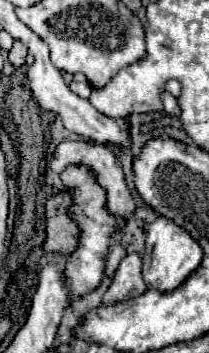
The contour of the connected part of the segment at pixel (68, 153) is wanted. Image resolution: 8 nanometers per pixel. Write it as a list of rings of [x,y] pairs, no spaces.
[[[78,140],[78,142],[64,142],[64,144],[60,144],[56,148],[56,152],[52,156],[52,162],[50,162],[50,168],[60,174],[68,166],[86,166],[88,170],[92,170],[96,174],[96,182],[102,182],[100,186],[104,186],[104,190],[106,190],[106,204],[104,204],[104,208],[118,222],[128,222],[134,216],[134,208],[136,208],[134,196],[132,196],[130,188],[126,186],[124,172],[122,172],[122,166],[120,166],[118,158],[114,156],[114,152],[108,146],[102,146],[102,144],[86,144],[82,140]]]

